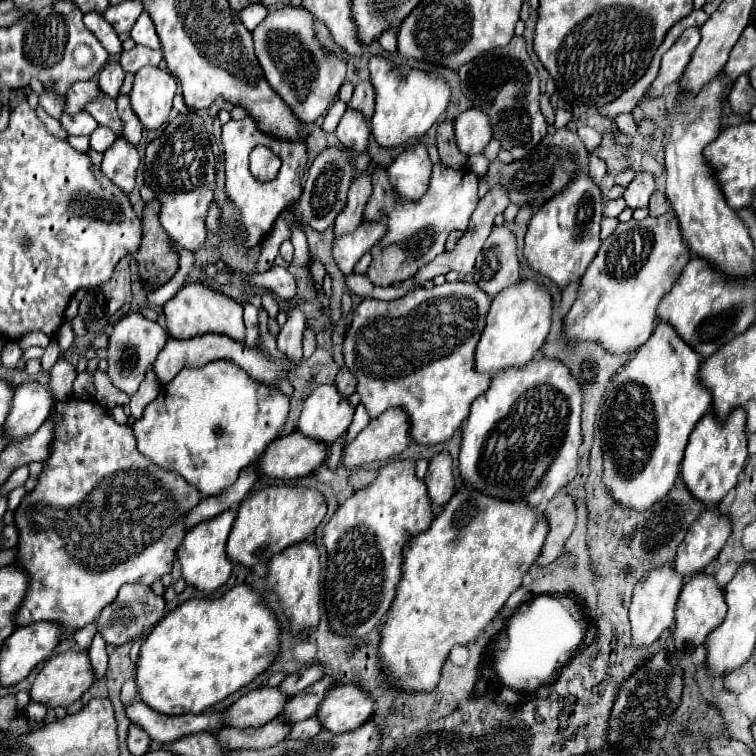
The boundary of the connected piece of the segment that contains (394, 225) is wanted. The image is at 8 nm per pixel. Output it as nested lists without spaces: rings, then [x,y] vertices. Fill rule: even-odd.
[[[443,163],[433,165],[429,189],[419,201],[409,201],[409,199],[397,195],[397,191],[389,183],[385,165],[379,165],[379,169],[373,167],[371,183],[373,183],[373,191],[371,191],[371,197],[365,205],[363,221],[381,221],[381,223],[385,223],[387,231],[381,237],[381,241],[371,249],[373,261],[367,269],[367,277],[371,279],[373,285],[381,285],[381,287],[387,287],[389,283],[393,285],[397,281],[399,283],[405,281],[407,277],[415,275],[423,265],[427,265],[437,255],[441,255],[445,251],[447,235],[453,229],[459,229],[459,231],[467,229],[469,217],[471,217],[471,213],[473,213],[473,209],[477,207],[477,201],[479,201],[479,195],[477,195],[479,177],[471,171],[467,171],[467,169],[455,171],[455,169],[451,169]],[[387,245],[399,245],[405,253],[405,261],[391,275],[381,269],[383,247],[387,247]]]

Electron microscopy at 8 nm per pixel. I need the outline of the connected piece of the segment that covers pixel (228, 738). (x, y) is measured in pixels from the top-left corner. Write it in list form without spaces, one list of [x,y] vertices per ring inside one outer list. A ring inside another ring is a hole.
[[[275,719],[263,727],[253,729],[223,729],[221,733],[217,733],[217,741],[225,741],[229,749],[261,749],[285,739],[289,729],[291,725]]]

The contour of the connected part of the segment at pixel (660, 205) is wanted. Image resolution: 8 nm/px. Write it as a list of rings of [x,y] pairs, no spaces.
[[[655,191],[651,195],[651,201],[649,201],[649,215],[651,217],[659,217],[659,215],[663,215],[667,211],[669,211],[669,203],[667,203],[665,195],[659,193],[659,191]]]

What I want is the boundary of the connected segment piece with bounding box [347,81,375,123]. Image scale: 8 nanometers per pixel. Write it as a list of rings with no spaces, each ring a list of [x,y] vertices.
[[[363,81],[355,87],[355,93],[351,97],[351,101],[347,103],[347,109],[355,109],[355,111],[361,111],[365,121],[369,123],[371,117],[373,117],[373,85],[371,81]]]

